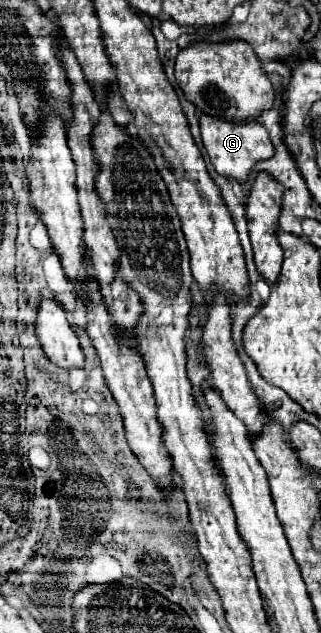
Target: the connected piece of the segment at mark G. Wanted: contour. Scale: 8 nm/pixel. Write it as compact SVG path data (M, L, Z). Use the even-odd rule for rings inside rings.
M200 114L200 132L202 132L202 144L210 156L212 166L222 176L234 178L238 182L244 182L254 166L254 162L262 158L270 158L274 154L274 146L268 138L268 130L258 120L244 120L244 122L230 122L224 118L214 118L208 114Z

